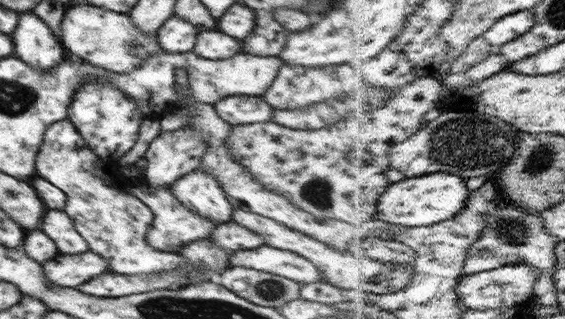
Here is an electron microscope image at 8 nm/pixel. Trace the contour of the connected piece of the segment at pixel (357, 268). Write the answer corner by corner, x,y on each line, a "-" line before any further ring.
234,209
231,220
237,224
255,230
255,234
263,236
263,242
267,246
273,246
279,250
289,250
301,257
309,260
314,266
321,270
322,280
325,283
331,283
344,290
353,292
357,298
365,298
370,294
393,294
405,290
409,287
413,278
415,278
416,266
411,263
409,265
393,265
393,263
383,263
379,260
367,257
366,255
351,255
348,251
333,250
321,242
295,230
287,228
270,218
247,212
241,209

